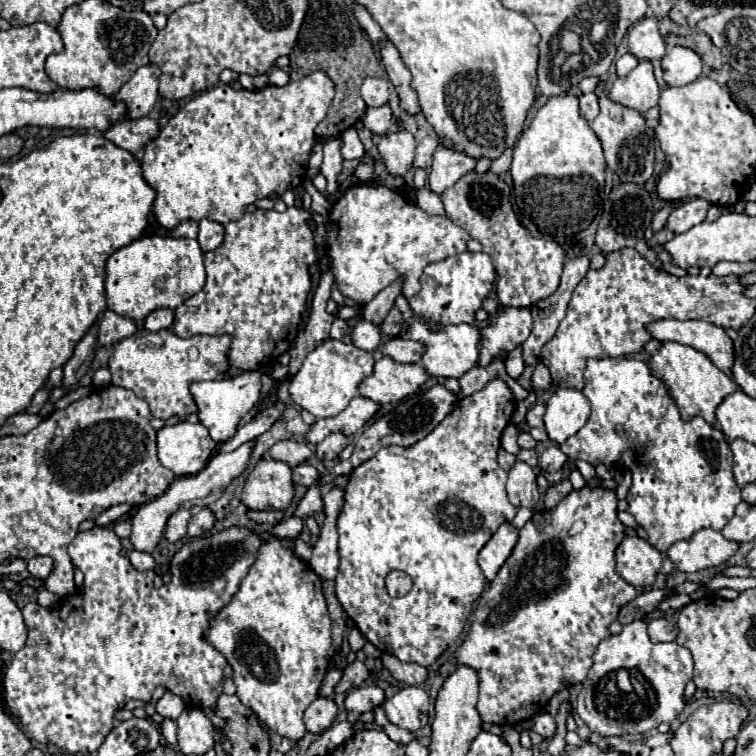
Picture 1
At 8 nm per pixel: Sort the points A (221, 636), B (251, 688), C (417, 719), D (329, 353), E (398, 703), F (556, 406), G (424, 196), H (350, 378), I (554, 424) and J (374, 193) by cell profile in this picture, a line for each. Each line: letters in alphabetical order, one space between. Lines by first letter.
A B
C E
D H
F I
G
J

